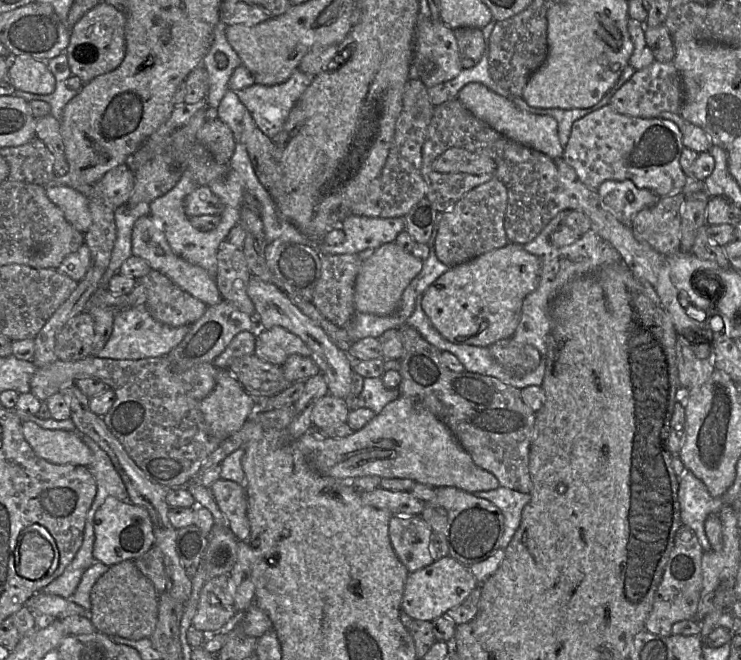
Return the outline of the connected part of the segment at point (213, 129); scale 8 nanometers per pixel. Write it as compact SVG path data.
M219 118L207 120L197 131L196 138L217 162L224 164L228 164L237 143L231 129Z

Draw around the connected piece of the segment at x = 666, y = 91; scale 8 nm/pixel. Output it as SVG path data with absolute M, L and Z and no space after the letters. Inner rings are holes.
M655 61L647 67L634 72L613 94L609 105L618 113L631 117L660 118L662 112L679 113L682 103L682 78L673 61L666 63Z

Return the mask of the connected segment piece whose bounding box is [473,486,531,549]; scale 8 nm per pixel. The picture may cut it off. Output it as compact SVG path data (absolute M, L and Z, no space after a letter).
M503 486L473 493L488 499L501 510L504 516L504 534L501 539L501 548L505 549L520 525L523 508L530 501L531 494Z

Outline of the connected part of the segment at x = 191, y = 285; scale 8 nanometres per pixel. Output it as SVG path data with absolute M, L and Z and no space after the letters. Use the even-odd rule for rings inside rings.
M151 215L138 218L133 225L132 255L146 260L151 269L164 274L180 289L204 302L207 306L216 305L223 299L218 290L215 278L204 268L192 264L176 255L167 242L162 228Z

